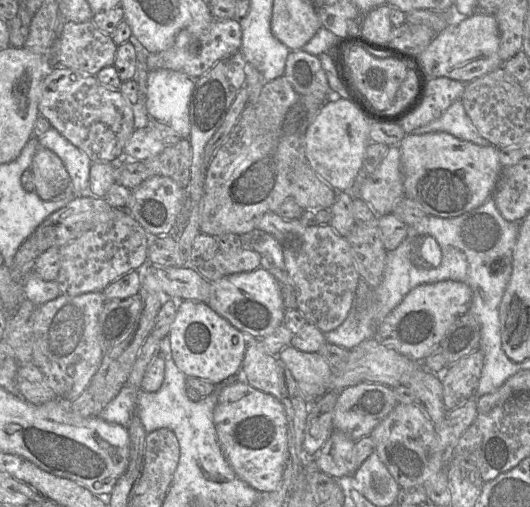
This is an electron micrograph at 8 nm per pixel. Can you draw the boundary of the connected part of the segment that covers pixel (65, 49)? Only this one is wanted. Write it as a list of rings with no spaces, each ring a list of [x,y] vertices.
[[[92,20],[82,23],[66,22],[56,39],[55,59],[58,66],[96,75],[104,67],[114,65],[117,48],[112,36],[99,30]]]

